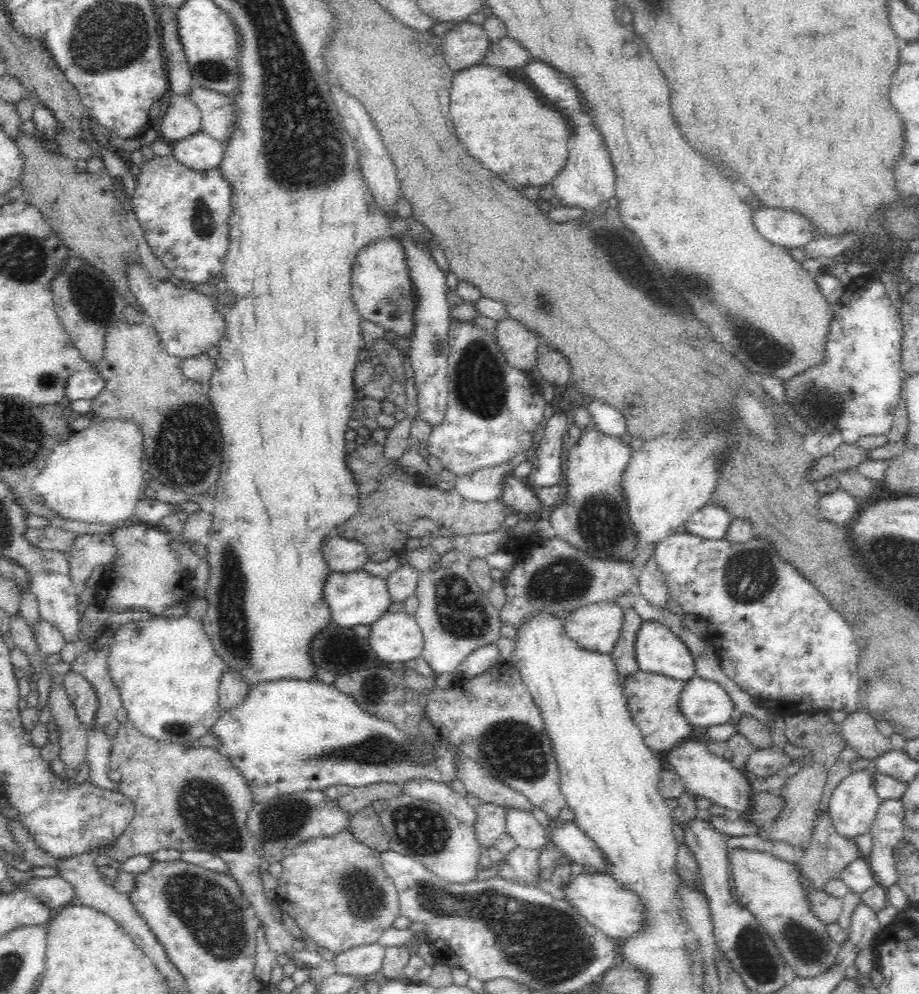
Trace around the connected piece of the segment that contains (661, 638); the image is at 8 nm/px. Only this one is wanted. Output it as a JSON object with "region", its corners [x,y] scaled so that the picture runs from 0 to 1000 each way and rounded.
{"region":[[[700,624],[692,640],[692,664],[696,674],[720,677],[736,684],[753,684],[757,665],[751,651],[725,629]]]}

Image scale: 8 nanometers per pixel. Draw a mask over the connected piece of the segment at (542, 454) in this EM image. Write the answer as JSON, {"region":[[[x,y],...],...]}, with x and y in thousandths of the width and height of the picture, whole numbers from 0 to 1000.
{"region":[[[604,416],[591,426],[592,438],[579,462],[579,471],[571,481],[572,486],[581,491],[592,491],[609,487],[612,483],[612,447],[618,438],[619,419]]]}

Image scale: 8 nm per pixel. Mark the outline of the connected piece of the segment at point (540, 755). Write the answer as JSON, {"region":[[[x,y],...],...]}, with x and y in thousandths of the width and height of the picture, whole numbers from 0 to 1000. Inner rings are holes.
{"region":[[[538,669],[529,676],[505,684],[496,684],[494,681],[492,690],[487,692],[478,692],[472,688],[467,694],[460,718],[477,734],[479,741],[498,751],[505,762],[516,766],[536,783],[568,797],[579,811],[592,816],[598,824],[607,823],[609,816],[617,811],[610,797],[610,782],[601,745],[594,740],[593,726],[559,671]]]}

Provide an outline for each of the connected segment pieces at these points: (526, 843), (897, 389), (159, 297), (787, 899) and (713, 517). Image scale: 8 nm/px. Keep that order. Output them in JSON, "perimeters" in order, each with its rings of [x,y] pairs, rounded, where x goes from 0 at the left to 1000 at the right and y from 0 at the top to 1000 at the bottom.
{"perimeters":[[[[553,814],[552,839],[561,846],[563,851],[577,855],[589,856],[592,852],[597,851],[600,849],[597,834],[592,831],[589,831],[585,828],[585,825],[581,823],[577,816]]],[[[942,276],[928,280],[922,287],[918,296],[911,303],[909,310],[909,320],[905,322],[905,329],[902,337],[902,346],[900,348],[901,352],[901,362],[897,366],[890,366],[881,372],[873,374],[868,378],[859,381],[855,387],[855,397],[860,400],[859,404],[864,408],[867,416],[871,416],[881,429],[886,430],[886,435],[891,436],[902,436],[904,433],[929,433],[935,439],[948,439],[965,437],[972,427],[972,422],[974,421],[974,412],[978,404],[982,402],[980,388],[982,381],[979,375],[983,373],[980,370],[980,355],[982,355],[982,325],[979,310],[975,308],[964,296],[964,290],[962,290],[962,284],[960,284],[958,278],[950,278],[950,276]]],[[[155,266],[145,267],[140,271],[140,286],[143,294],[157,312],[159,323],[172,334],[185,357],[199,361],[224,355],[238,348],[246,326],[242,316],[236,314],[229,303],[227,297],[213,294],[210,288],[201,287],[194,290],[185,284],[172,284]]],[[[807,853],[794,855],[792,863],[794,864],[795,886],[801,895],[799,900],[803,903],[803,908],[813,913],[825,930],[829,931],[830,937],[840,945],[856,974],[863,978],[864,984],[887,984],[910,974],[910,964],[914,960],[915,950],[903,943],[899,935],[899,927],[886,919],[882,905],[888,900],[871,887],[864,868],[850,865],[836,856]]],[[[777,506],[755,514],[744,527],[743,532],[767,542],[788,542],[797,525],[794,514]]]]}

